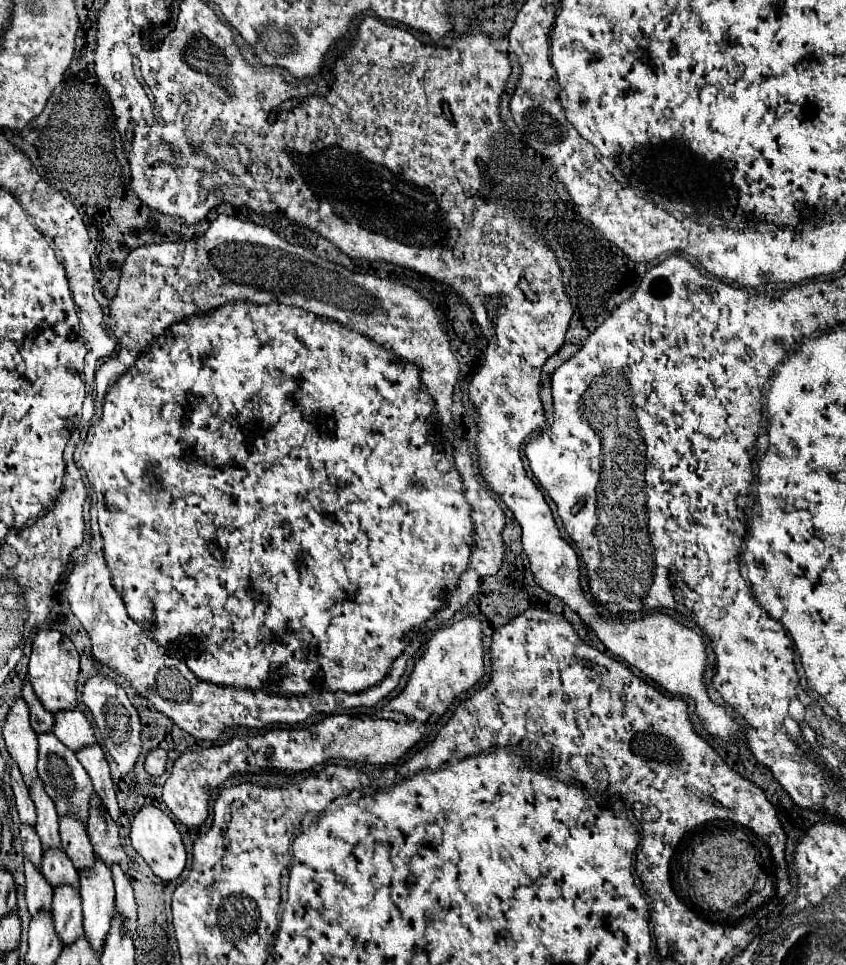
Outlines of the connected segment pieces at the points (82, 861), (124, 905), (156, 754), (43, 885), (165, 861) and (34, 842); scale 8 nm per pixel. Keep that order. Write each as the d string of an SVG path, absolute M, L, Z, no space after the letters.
M63 817L61 825L61 847L65 855L75 863L77 871L91 869L95 865L95 855L87 837L87 829L75 817Z
M113 865L111 871L113 871L113 881L115 881L115 891L117 891L117 899L115 899L117 913L123 915L123 919L125 919L123 929L133 935L135 927L137 927L137 905L135 905L129 877L121 871L119 865Z
M153 749L147 759L145 759L145 769L149 775L159 777L165 771L165 761L167 761L167 753L163 749Z
M25 861L25 899L27 899L27 909L31 917L37 915L39 911L51 913L53 889L43 879L43 873L31 867L31 863L27 861Z
M147 805L143 807L133 823L131 823L131 841L133 841L133 847L135 851L147 861L147 865L151 867L151 871L163 879L163 881L173 881L177 879L183 869L185 869L185 847L183 847L183 841L181 841L181 835L173 823L173 819L163 813L159 807L153 807L153 805Z
M21 827L21 841L23 841L23 853L25 853L25 859L29 859L37 869L41 867L41 843L39 843L39 837L35 833L33 827Z

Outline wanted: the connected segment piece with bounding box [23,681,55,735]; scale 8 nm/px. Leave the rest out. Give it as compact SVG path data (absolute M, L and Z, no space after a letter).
M25 681L23 685L23 699L25 703L29 705L29 711L31 711L31 727L33 731L39 735L39 733L47 733L53 729L53 715L41 705L41 701L37 699L37 695L33 693L33 687L29 685L29 681Z

